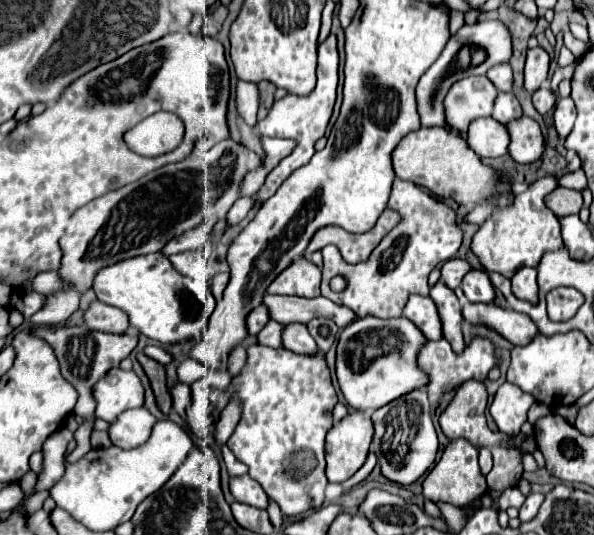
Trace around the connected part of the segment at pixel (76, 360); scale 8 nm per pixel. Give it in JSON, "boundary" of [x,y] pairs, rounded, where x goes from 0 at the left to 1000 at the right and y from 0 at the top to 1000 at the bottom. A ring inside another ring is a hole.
{"boundary":[[[59,609],[56,617],[59,617],[59,624],[66,632],[79,636],[82,647],[93,654],[93,665],[96,665],[96,673],[103,680],[103,699],[133,733],[133,748],[130,748],[123,770],[140,778],[140,793],[126,807],[130,837],[113,856],[113,864],[130,864],[153,837],[150,815],[157,807],[157,789],[160,789],[160,748],[153,740],[153,725],[170,703],[177,703],[177,695],[184,695],[184,688],[200,684],[200,677],[221,662],[221,654],[231,647],[231,628],[217,624],[217,621],[210,621],[210,624],[160,621],[160,617],[143,613],[143,609],[136,609],[136,613],[133,609],[123,609],[123,613],[106,613],[106,609],[99,609],[99,613],[62,613]]]}

